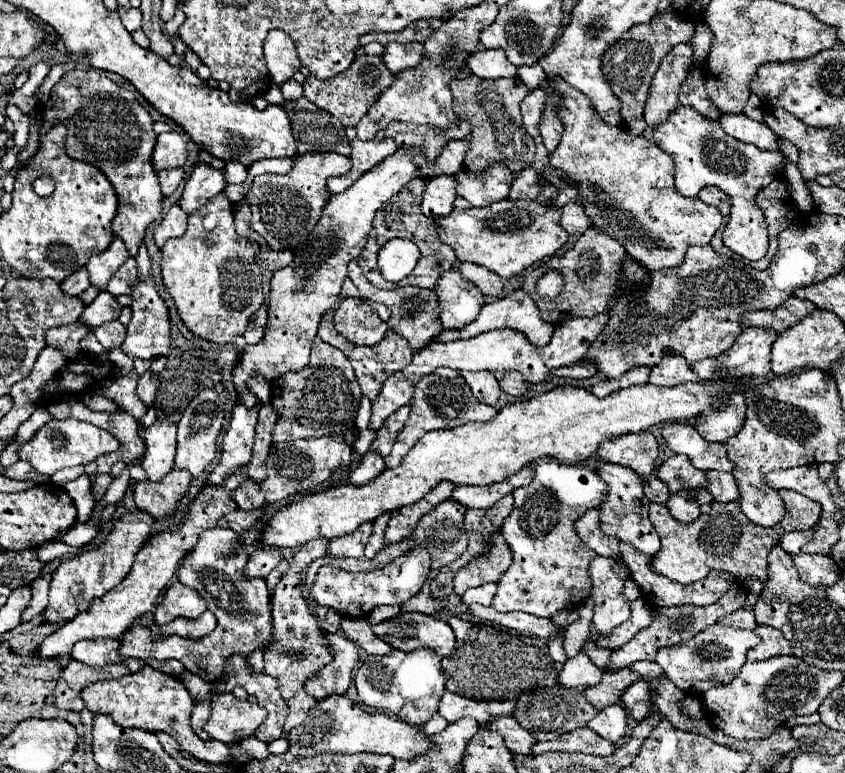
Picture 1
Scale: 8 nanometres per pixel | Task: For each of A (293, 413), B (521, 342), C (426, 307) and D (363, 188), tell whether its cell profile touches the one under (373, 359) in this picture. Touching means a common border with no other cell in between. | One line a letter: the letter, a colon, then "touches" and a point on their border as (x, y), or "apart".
A: touches (347, 358)
B: touches (392, 374)
C: touches (402, 337)
D: touches (332, 307)

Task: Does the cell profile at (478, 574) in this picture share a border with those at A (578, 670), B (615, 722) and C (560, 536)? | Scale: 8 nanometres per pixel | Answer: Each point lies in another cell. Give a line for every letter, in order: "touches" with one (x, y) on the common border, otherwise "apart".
A: apart
B: apart
C: touches (511, 556)

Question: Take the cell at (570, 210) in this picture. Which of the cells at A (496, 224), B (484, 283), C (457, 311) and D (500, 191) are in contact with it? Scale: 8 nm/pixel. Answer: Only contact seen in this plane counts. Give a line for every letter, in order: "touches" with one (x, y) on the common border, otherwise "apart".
A: touches (561, 226)
B: apart
C: apart
D: apart

